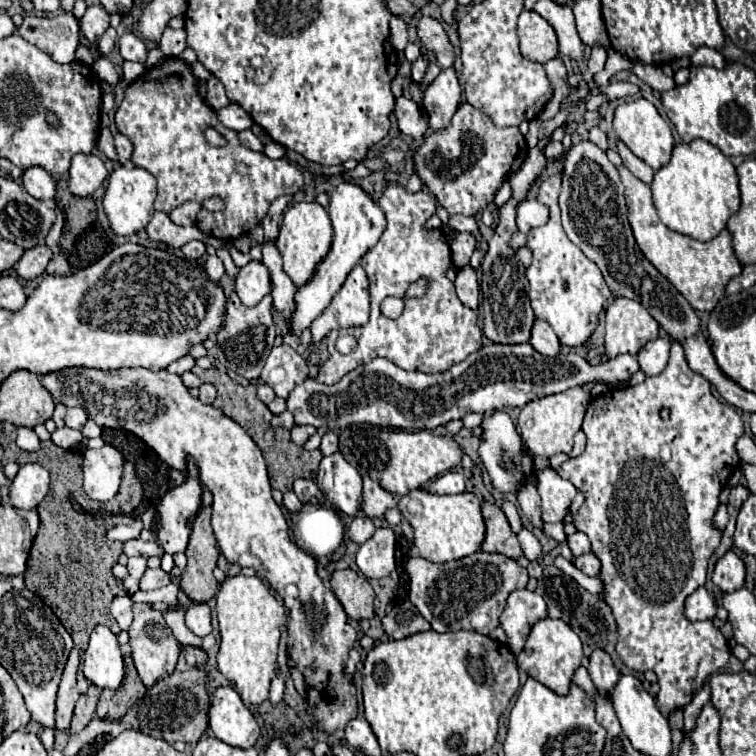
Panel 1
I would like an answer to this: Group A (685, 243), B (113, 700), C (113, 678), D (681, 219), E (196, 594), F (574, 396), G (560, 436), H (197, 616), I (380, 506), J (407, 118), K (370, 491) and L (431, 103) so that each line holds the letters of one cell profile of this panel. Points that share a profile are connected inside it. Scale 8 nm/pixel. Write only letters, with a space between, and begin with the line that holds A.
A
B
C
D
E
F G
H
I K
J
L

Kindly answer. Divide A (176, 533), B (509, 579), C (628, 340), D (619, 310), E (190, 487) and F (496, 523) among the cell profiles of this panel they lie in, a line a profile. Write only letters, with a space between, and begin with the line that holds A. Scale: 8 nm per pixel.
A E
B
C D
F

